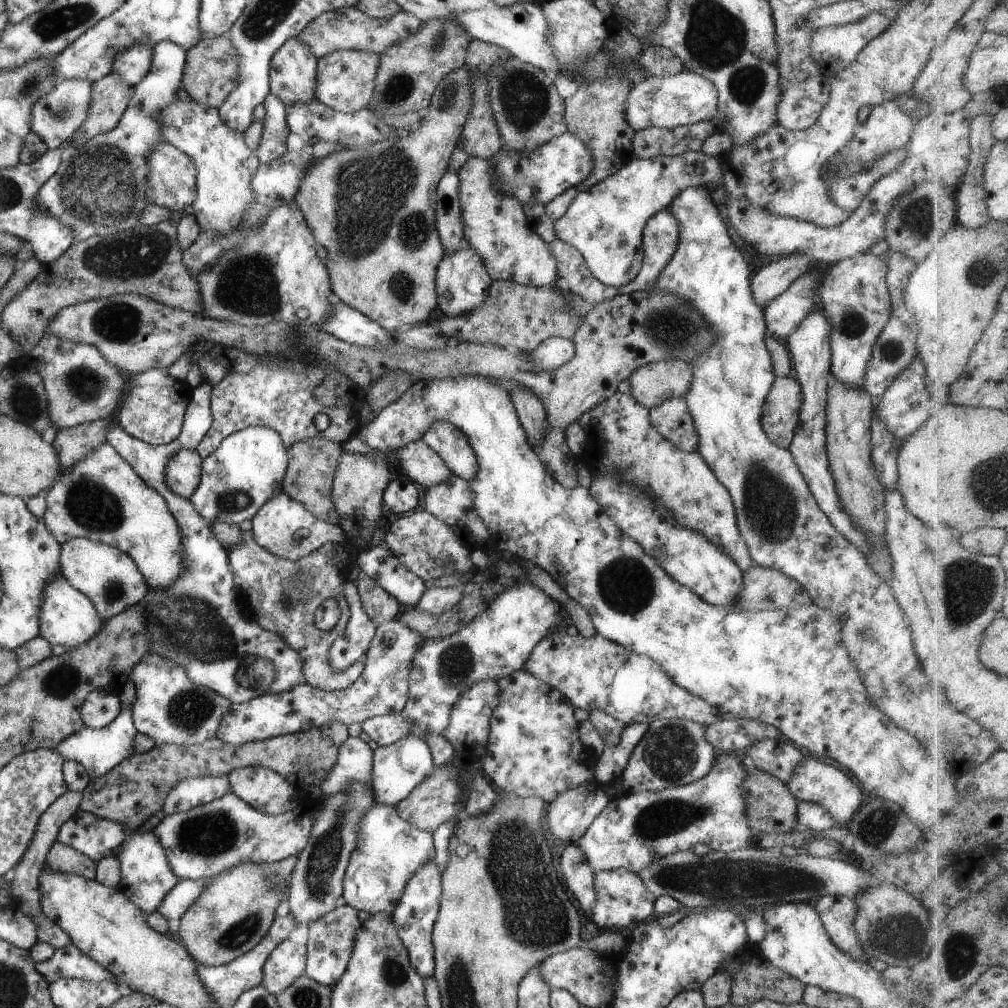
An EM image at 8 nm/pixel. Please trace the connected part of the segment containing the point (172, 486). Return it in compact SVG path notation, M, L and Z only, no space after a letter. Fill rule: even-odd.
M179 450L165 468L169 489L174 494L189 499L200 484L202 461L203 458L196 450Z

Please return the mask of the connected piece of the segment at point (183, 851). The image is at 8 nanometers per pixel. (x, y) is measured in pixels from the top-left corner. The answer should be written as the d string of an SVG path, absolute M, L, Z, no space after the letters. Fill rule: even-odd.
M230 791L189 811L166 815L152 832L180 881L185 878L213 879L242 863L275 863L287 856L300 854L307 845L317 806L326 797L302 798L294 810L269 815L256 810Z

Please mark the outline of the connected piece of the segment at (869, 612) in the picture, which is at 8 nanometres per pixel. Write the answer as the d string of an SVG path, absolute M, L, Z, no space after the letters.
M689 186L688 188L681 190L672 199L668 208L679 222L679 243L672 260L670 260L664 267L664 270L661 270L656 284L650 291L646 292L651 293L658 289L666 289L676 293L686 302L689 302L689 305L694 307L697 310L697 313L700 313L704 317L704 320L715 332L716 340L713 345L709 347L708 350L705 350L704 353L699 354L699 356L690 363L693 372L693 381L684 398L687 402L689 411L691 412L694 426L698 434L696 452L708 463L708 466L712 469L716 478L728 489L735 506L737 525L741 537L743 538L744 544L748 546L752 560L761 567L768 567L769 569L780 571L786 576L796 579L808 591L814 605L819 606L821 609L831 610L832 614L839 615L841 641L848 651L849 658L853 660L858 672L861 672L862 674L861 677L863 678L863 683L867 690L867 696L872 701L873 706L878 707L882 712L886 713L887 717L890 718L896 726L899 726L900 729L904 729L906 732L909 732L912 736L916 737L926 750L935 751L933 755L956 754L956 756L958 756L958 752L964 748L962 752L966 754L966 760L964 760L964 766L961 768L961 774L967 775L972 769L982 766L985 762L988 762L996 752L1002 750L1002 745L999 745L997 736L991 730L988 730L988 727L981 725L981 722L978 722L975 718L956 709L955 704L947 695L946 688L942 688L942 690L938 688L938 690L936 690L936 686L930 686L929 678L923 671L922 663L920 662L913 645L909 618L905 616L905 612L898 604L889 583L872 570L865 554L855 544L852 544L847 538L844 538L844 535L840 534L840 531L835 529L835 526L830 522L828 515L824 514L824 511L818 506L816 499L812 496L808 483L804 476L802 476L798 465L794 462L792 453L789 449L781 449L779 446L776 446L768 438L768 435L762 428L761 418L763 404L771 384L776 377L773 373L770 353L765 345L766 325L763 313L764 309L761 309L754 300L751 289L750 268L748 268L748 264L744 261L744 257L742 257L742 254L732 242L732 238L730 237L730 234L728 234L728 228L724 223L724 218L722 218L720 211L718 211L718 207L716 207L716 204L712 201L712 197L710 197L710 189L708 187Z

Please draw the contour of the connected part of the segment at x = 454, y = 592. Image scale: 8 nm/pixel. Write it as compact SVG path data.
M456 585L455 587L431 586L422 593L420 600L415 604L414 608L438 616L456 606L456 603L462 597L462 585Z

